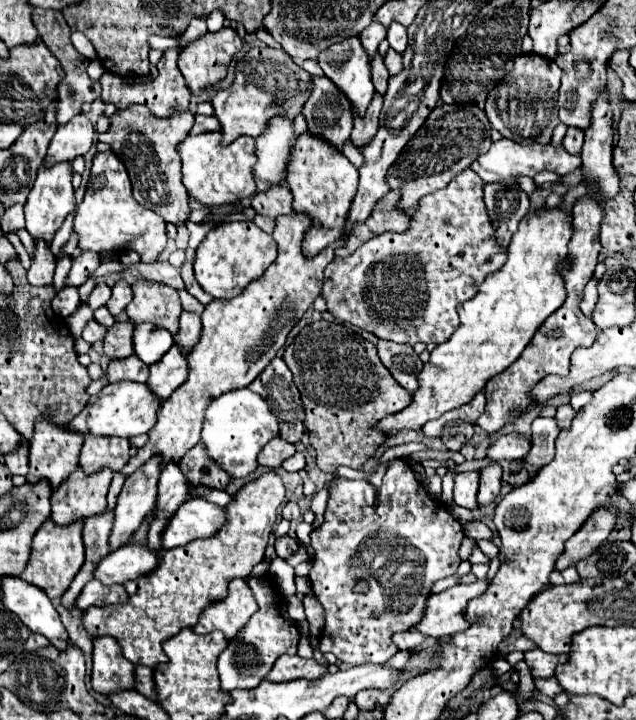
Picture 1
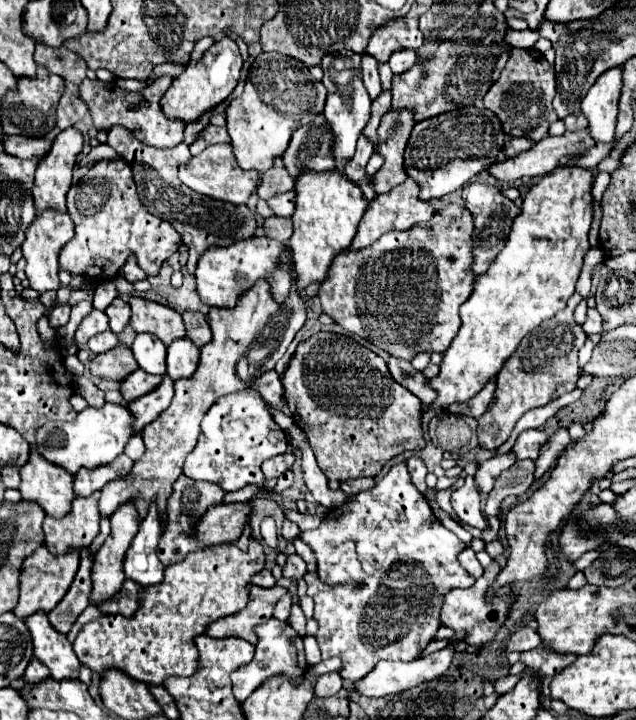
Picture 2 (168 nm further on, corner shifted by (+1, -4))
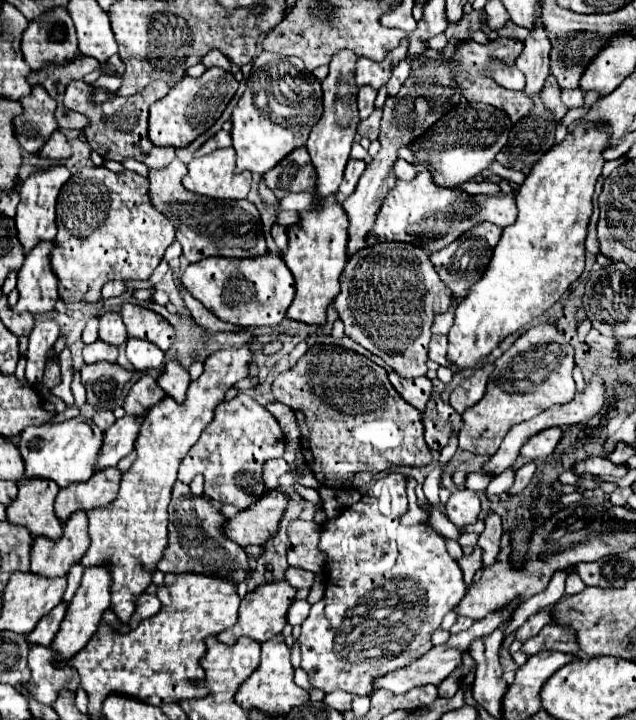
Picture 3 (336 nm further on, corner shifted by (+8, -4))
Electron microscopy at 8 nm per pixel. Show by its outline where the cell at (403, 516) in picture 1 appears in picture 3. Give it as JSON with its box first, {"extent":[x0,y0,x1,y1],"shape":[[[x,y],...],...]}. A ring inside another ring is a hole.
{"extent":[299,474,467,696],"shape":[[[387,474],[383,478],[379,478],[367,494],[361,496],[359,502],[347,506],[347,508],[341,508],[341,514],[335,516],[335,518],[329,518],[323,526],[321,526],[321,536],[319,536],[319,544],[317,548],[325,554],[325,576],[327,576],[327,586],[325,586],[325,594],[319,602],[311,604],[311,612],[307,616],[307,620],[301,624],[301,636],[299,636],[299,642],[301,642],[301,668],[309,674],[309,682],[311,686],[315,688],[321,688],[323,692],[333,692],[333,690],[345,690],[345,692],[351,692],[351,694],[359,694],[359,696],[369,696],[373,686],[373,678],[377,676],[383,676],[391,670],[397,670],[401,666],[407,666],[411,660],[417,660],[419,656],[423,656],[427,650],[433,648],[431,644],[431,634],[441,626],[441,620],[443,616],[453,610],[457,606],[457,602],[463,598],[467,586],[463,582],[463,570],[461,566],[457,564],[457,560],[453,560],[447,552],[447,540],[445,536],[441,536],[431,524],[423,522],[423,524],[413,524],[413,526],[403,526],[401,524],[401,516],[407,512],[409,504],[407,504],[407,492],[405,492],[405,476],[403,474]],[[383,610],[383,622],[371,622],[375,618],[381,618],[377,614],[381,614]]]}

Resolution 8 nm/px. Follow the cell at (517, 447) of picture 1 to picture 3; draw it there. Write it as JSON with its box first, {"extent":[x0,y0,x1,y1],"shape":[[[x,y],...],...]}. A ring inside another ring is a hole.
{"extent":[521,428,563,460],"shape":[[[549,428],[541,430],[541,434],[533,434],[533,438],[529,438],[529,442],[525,442],[525,446],[521,448],[521,456],[527,460],[547,458],[561,440],[561,434],[563,434],[561,428]]]}

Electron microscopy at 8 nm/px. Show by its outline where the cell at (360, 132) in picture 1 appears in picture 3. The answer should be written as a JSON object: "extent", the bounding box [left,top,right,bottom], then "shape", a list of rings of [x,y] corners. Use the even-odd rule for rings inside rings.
{"extent":[339,158,367,198],"shape":[[[351,158],[351,160],[347,162],[345,176],[343,176],[343,182],[341,182],[341,186],[339,186],[339,194],[341,194],[343,198],[347,198],[347,196],[355,190],[355,184],[357,184],[359,176],[363,174],[365,166],[367,166],[367,164],[365,164],[363,160],[355,160],[355,158]]]}

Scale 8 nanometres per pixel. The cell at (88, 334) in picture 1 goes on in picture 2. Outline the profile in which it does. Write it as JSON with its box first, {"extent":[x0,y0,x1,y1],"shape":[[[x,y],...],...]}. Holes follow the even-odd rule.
{"extent":[88,330,118,354],"shape":[[[106,330],[104,334],[98,334],[96,338],[90,338],[90,340],[88,340],[88,348],[90,348],[90,352],[94,352],[94,354],[108,352],[108,350],[116,348],[116,344],[118,344],[118,336],[112,334],[110,330]]]}

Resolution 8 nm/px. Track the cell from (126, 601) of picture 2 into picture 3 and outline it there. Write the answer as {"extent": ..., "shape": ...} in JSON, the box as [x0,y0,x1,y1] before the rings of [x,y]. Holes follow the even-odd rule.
{"extent":[129,592,161,628],"shape":[[[147,592],[139,594],[139,598],[135,600],[135,612],[133,612],[131,620],[129,620],[129,626],[131,626],[131,628],[137,628],[137,624],[139,624],[141,620],[157,614],[159,608],[161,608],[161,602],[157,600],[157,596],[147,594]]]}

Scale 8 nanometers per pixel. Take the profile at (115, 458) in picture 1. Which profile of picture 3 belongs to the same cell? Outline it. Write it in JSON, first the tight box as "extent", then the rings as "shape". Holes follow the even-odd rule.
{"extent":[55,468,121,522],"shape":[[[107,468],[95,472],[89,482],[77,482],[77,486],[67,486],[59,490],[55,498],[55,512],[65,522],[75,510],[91,510],[97,506],[107,506],[117,496],[121,482],[119,468]]]}

